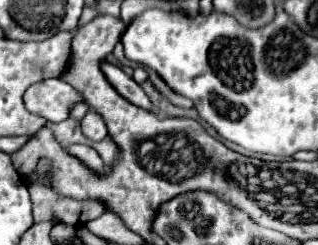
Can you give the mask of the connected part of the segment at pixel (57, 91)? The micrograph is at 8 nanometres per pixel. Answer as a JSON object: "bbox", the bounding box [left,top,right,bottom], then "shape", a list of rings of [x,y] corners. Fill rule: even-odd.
{"bbox":[23,79,81,123],"shape":[[[45,79],[31,85],[25,91],[23,99],[25,99],[27,111],[47,121],[59,123],[67,119],[69,107],[81,101],[81,95],[61,79]]]}

